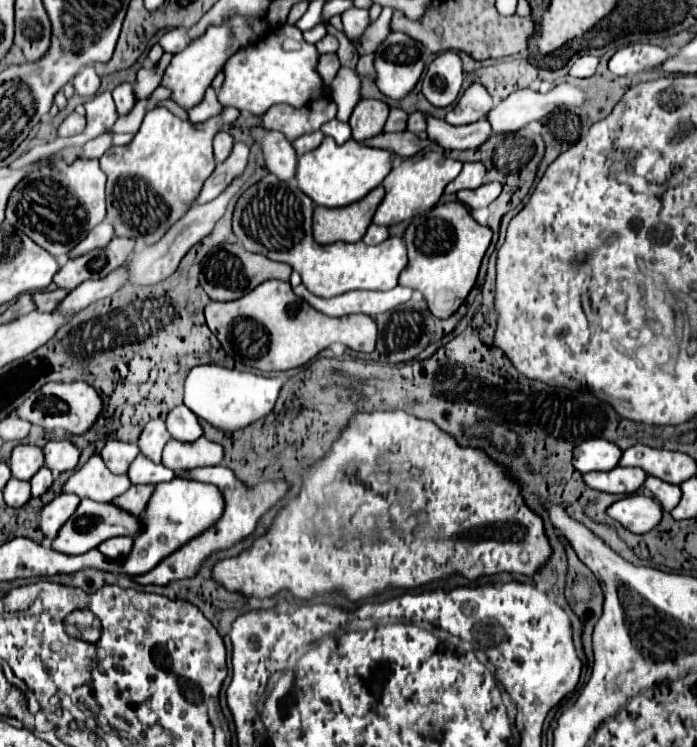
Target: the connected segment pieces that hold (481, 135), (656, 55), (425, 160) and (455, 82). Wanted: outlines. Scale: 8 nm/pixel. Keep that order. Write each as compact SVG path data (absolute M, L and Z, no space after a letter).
M428 115L428 137L438 141L444 149L478 149L492 135L492 127L488 119L480 119L470 125L448 125L444 119L436 119Z
M648 43L628 45L612 55L612 59L608 61L608 69L614 75L636 75L640 71L648 71L660 65L668 57L670 53L656 45L648 45Z
M428 151L428 153L420 155L418 159L414 159L414 157L404 159L400 163L400 167L392 169L388 173L388 177L384 179L384 183L382 183L384 189L386 189L386 197L376 209L374 223L390 227L390 225L402 223L406 219L412 219L412 217L416 217L420 213L430 211L438 203L440 195L444 193L444 187L452 179L456 179L460 171L462 171L462 163L460 161L450 159L450 157L446 157L442 153L436 153L436 151Z
M454 51L440 53L422 77L422 93L434 107L448 107L458 99L462 89L462 59Z

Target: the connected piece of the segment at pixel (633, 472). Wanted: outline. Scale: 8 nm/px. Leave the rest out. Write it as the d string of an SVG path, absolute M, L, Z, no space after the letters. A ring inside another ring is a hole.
M614 467L608 473L586 473L584 483L596 491L604 491L604 493L620 493L620 495L628 495L628 493L636 493L644 479L646 473L642 469L626 469L626 467Z

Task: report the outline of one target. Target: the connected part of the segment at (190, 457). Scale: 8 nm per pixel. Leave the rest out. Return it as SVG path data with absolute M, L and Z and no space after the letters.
M206 437L194 443L182 443L170 439L162 453L162 463L172 471L220 465L222 459L224 459L224 447Z

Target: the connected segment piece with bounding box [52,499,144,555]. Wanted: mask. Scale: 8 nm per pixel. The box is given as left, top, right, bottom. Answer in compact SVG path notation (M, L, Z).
M84 499L80 501L76 515L72 515L72 519L68 519L68 523L60 529L60 535L54 539L52 547L68 555L82 555L90 549L96 549L100 543L104 543L110 537L120 537L120 535L136 537L138 533L142 533L142 527L144 527L144 519L140 515L132 515L122 507L116 507L114 503L98 503L92 499Z

